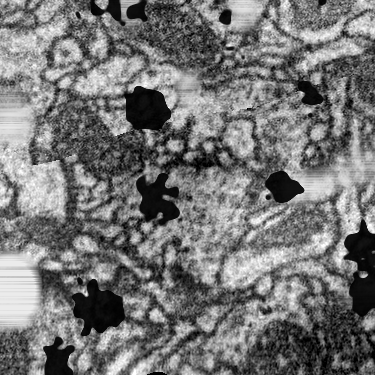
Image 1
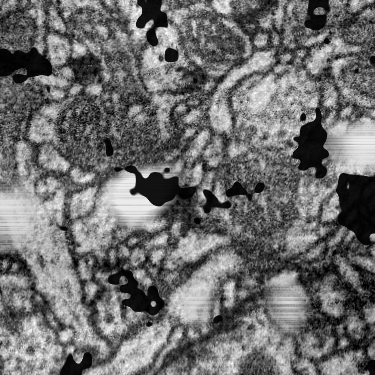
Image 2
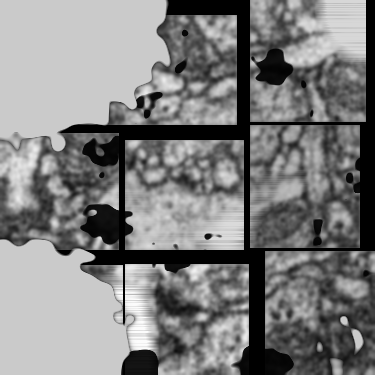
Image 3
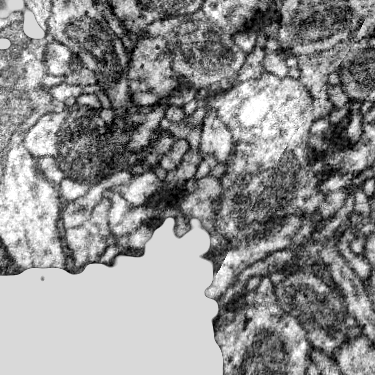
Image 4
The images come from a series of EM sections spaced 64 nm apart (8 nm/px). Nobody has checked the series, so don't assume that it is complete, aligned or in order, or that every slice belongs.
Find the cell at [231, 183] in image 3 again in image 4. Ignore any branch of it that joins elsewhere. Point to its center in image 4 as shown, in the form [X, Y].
[217, 140]

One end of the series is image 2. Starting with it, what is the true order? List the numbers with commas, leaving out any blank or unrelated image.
2, 4, 1, 3

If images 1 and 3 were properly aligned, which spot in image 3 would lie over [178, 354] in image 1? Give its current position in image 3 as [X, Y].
[164, 373]

